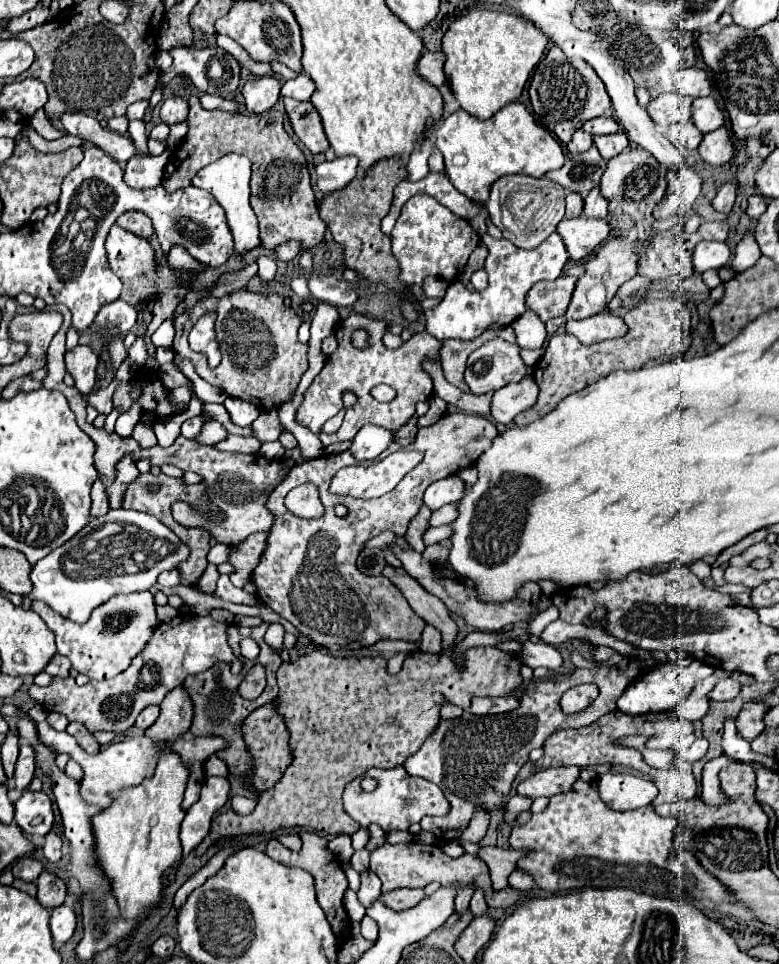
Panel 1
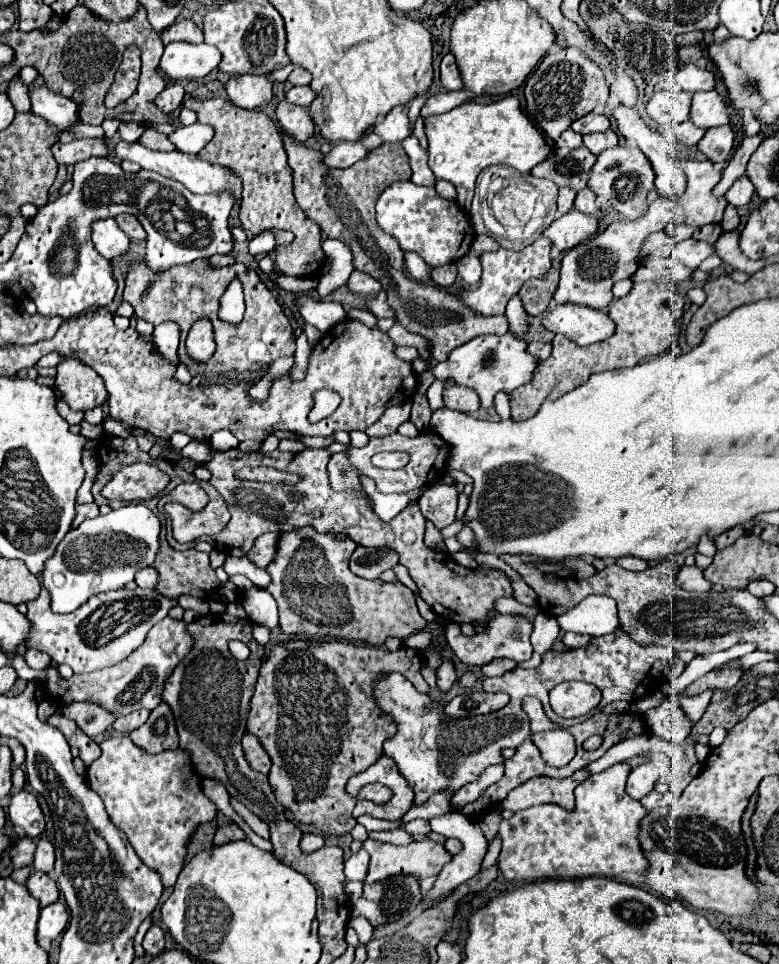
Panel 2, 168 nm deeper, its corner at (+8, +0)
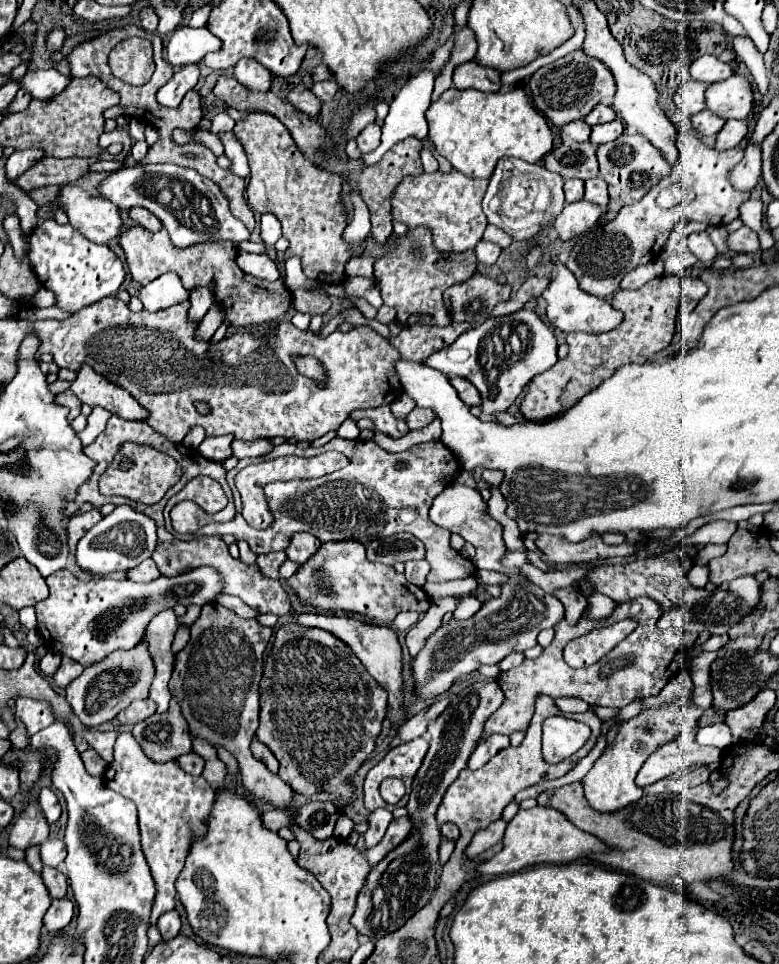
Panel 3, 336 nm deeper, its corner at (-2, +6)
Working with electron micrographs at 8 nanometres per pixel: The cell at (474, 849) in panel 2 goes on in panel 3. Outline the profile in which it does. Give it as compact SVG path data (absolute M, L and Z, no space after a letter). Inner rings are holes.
M502 818L492 822L486 830L480 830L480 834L476 834L476 838L472 840L472 846L468 848L468 856L478 856L480 852L490 848L492 844L500 842L504 830L506 830L506 822Z

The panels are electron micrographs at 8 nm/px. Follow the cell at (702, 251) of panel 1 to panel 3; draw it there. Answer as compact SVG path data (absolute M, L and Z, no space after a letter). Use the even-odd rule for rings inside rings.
M706 232L690 234L688 236L688 248L700 262L712 262L716 258L716 246L712 244L712 240Z

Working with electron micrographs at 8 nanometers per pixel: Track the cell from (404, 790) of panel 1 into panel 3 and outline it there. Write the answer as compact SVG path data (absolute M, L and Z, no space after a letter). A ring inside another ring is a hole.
M416 738L408 744L392 748L366 776L366 782L364 782L366 808L376 810L376 808L384 806L386 810L392 812L394 808L404 806L404 802L408 802L408 794L404 794L404 798L398 804L386 804L378 792L378 786L384 778L400 778L404 782L406 790L410 790L412 778L414 778L416 770L420 768L420 762L422 762L426 750L428 750L428 742L424 738Z

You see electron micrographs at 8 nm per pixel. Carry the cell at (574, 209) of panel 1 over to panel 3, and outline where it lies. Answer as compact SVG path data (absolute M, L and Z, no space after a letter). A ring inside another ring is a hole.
M566 180L564 182L566 202L578 202L584 198L584 180Z

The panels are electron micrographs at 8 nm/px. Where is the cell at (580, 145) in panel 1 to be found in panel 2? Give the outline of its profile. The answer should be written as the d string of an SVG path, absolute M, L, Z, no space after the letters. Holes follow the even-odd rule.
M566 130L558 140L556 140L556 148L564 148L564 150L574 150L582 146L582 134L576 134L574 130Z

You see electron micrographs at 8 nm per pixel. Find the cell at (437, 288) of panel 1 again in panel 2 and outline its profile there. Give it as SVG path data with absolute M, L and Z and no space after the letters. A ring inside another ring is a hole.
M414 254L404 256L404 262L406 262L406 268L408 268L408 272L412 274L414 280L418 280L418 282L428 282L430 280L432 268L426 266L426 262L420 256L414 256Z

